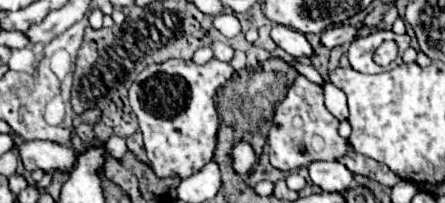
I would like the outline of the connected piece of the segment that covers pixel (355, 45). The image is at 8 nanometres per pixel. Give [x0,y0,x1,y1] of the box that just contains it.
[348,30,408,74]

